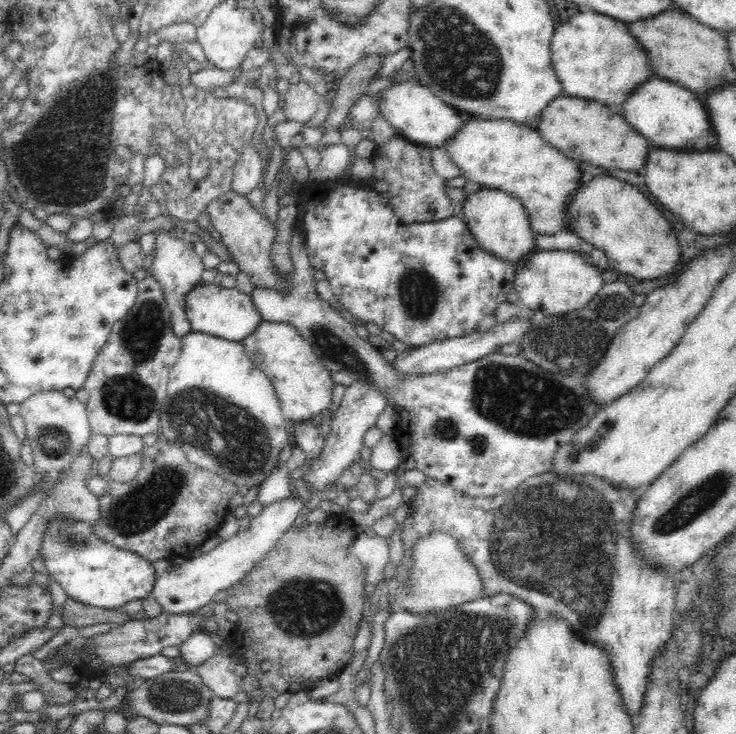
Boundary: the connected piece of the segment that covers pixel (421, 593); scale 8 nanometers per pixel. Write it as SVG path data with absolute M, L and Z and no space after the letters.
M432 532L414 546L414 566L410 577L412 580L397 590L396 607L413 614L444 612L481 596L482 580L479 580L475 568L464 558L457 542L443 532Z

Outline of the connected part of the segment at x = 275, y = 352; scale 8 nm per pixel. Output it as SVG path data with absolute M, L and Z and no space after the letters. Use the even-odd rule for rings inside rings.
M261 320L241 342L246 355L264 372L272 383L283 415L290 421L312 419L320 412L327 413L332 402L331 373L312 352L312 348L288 323Z

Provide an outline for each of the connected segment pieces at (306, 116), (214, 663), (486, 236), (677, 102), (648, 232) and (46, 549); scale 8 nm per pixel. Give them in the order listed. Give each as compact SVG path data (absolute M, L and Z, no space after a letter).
M290 84L281 100L281 107L286 118L302 125L310 122L320 106L321 96L309 84Z
M217 653L210 660L194 666L194 671L214 696L232 699L239 692L242 682L242 678L232 670L233 662L226 655Z
M480 187L477 191L468 193L462 204L462 220L470 229L476 242L485 250L501 258L508 260L516 266L516 263L535 246L529 218L524 205L512 194L490 187Z
M654 76L635 86L622 101L619 112L652 146L702 152L716 144L707 110L699 95L668 79Z
M595 175L587 182L579 185L569 194L563 208L563 224L568 231L573 232L583 241L592 244L594 249L601 250L609 260L609 268L620 270L624 275L634 276L641 280L652 280L674 272L680 262L676 234L666 222L662 211L650 203L636 185L619 180L612 175Z
M68 517L50 519L43 528L37 556L43 560L43 573L57 582L68 598L93 607L114 610L151 592L156 578L150 561L102 540L98 533L94 533L91 523Z

